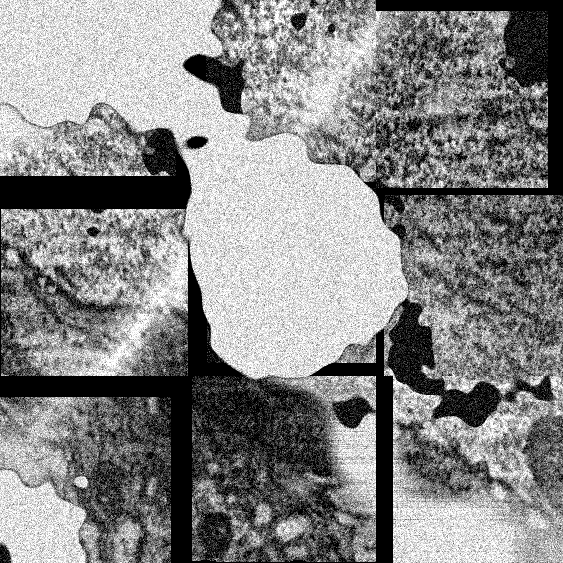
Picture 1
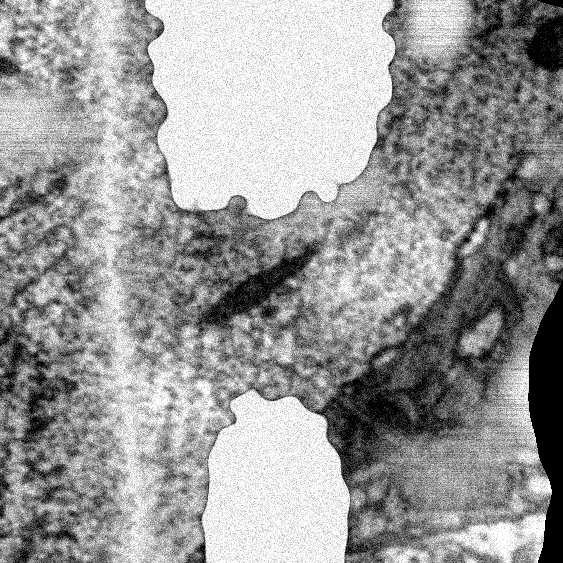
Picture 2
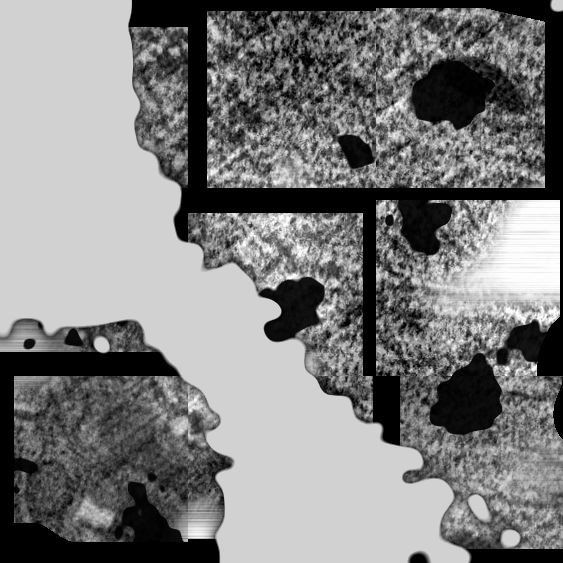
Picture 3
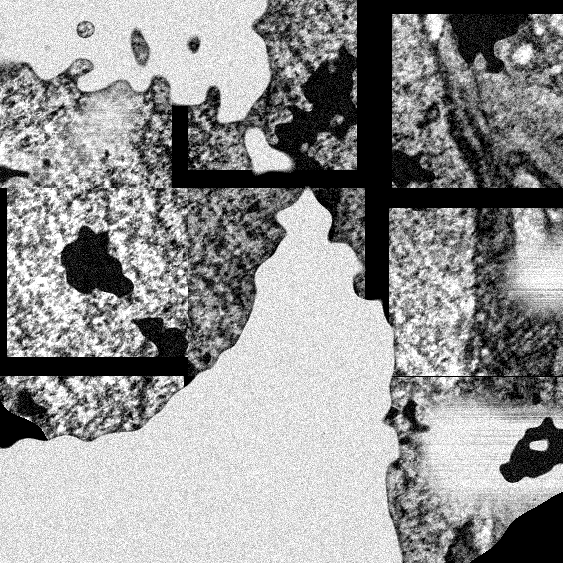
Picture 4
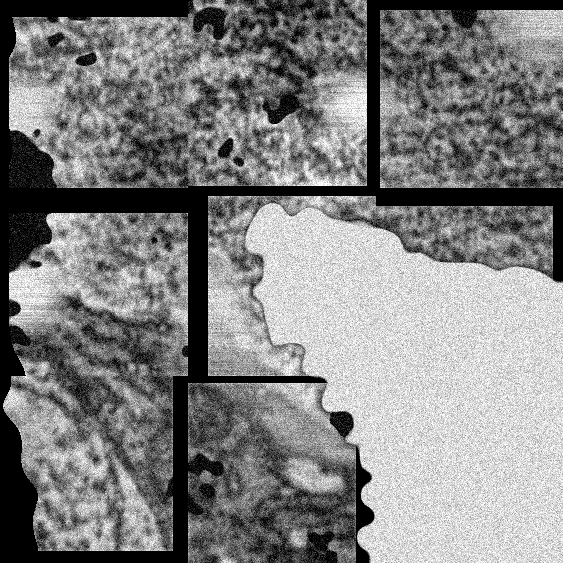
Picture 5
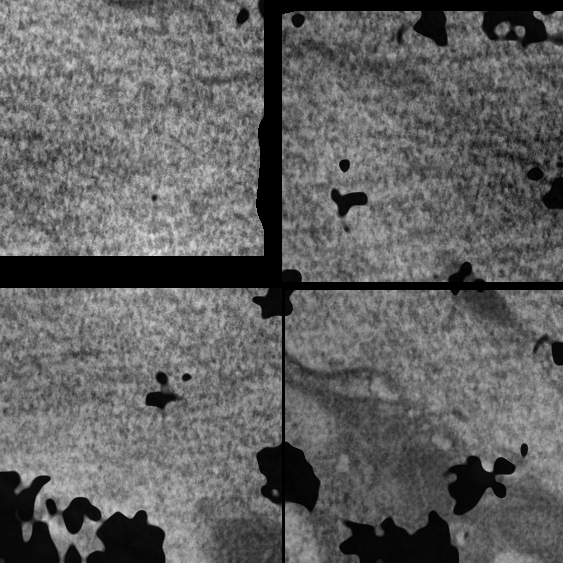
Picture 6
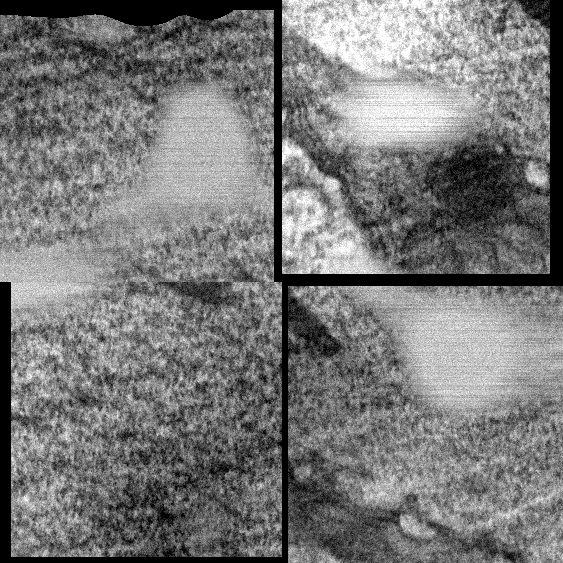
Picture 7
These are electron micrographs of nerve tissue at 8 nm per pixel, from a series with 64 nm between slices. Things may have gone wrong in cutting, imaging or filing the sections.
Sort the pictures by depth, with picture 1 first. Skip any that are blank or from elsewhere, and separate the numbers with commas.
1, 3, 6, 7, 2, 5, 4

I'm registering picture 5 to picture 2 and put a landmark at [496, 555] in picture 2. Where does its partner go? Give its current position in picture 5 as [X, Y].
[127, 541]

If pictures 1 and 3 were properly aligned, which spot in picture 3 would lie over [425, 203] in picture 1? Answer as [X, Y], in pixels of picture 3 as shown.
[350, 320]

